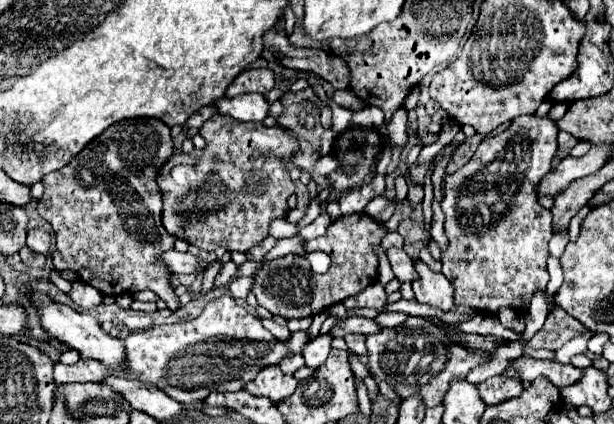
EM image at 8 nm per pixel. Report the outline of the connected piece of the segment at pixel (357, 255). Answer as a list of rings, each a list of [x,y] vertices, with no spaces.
[[[367,213],[341,215],[329,225],[323,237],[305,243],[307,253],[325,251],[331,257],[331,267],[325,275],[313,273],[309,261],[303,255],[285,255],[281,259],[269,261],[255,273],[251,293],[257,297],[257,303],[273,315],[281,315],[285,319],[313,317],[377,281],[377,255],[373,253],[373,247],[385,233],[387,227],[371,219]]]

